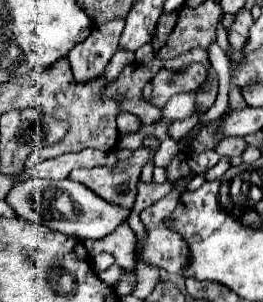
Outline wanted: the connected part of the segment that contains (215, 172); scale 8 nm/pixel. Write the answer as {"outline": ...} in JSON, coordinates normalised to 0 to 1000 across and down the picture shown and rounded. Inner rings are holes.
{"outline":[[[840,517],[840,530],[833,530],[833,536],[795,563],[795,570],[779,570],[772,583],[779,583],[787,603],[802,603],[802,596],[840,589],[871,556],[878,556],[878,523],[871,523],[871,517]]]}

